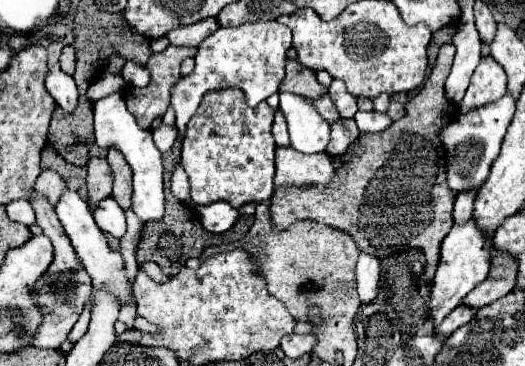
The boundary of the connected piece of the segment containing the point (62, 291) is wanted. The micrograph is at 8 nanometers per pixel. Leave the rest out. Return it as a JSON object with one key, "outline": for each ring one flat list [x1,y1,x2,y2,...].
{"outline":[[36,193,34,199,30,199,34,211,36,211,36,225,42,229,42,233,46,237,50,237,52,245,54,245,54,261,48,267,48,271,40,277,40,283,36,283,36,291,32,293,34,299,38,301,38,305,44,311,44,323,40,325,34,345,40,349,58,349,60,343,68,337,68,333,72,331,74,323,78,321,86,299,92,295,92,279,88,279,88,273,84,271,84,267,80,265,80,261,76,259,74,247,70,245,68,235,64,233,54,207,48,203,46,197,42,197,40,193]]}

